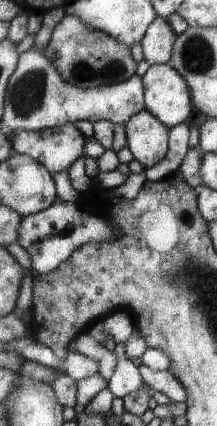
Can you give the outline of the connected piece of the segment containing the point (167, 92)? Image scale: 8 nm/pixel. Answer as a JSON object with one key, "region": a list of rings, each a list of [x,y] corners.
{"region":[[[153,64],[142,76],[145,107],[170,129],[191,119],[193,101],[184,76],[173,66]]]}

